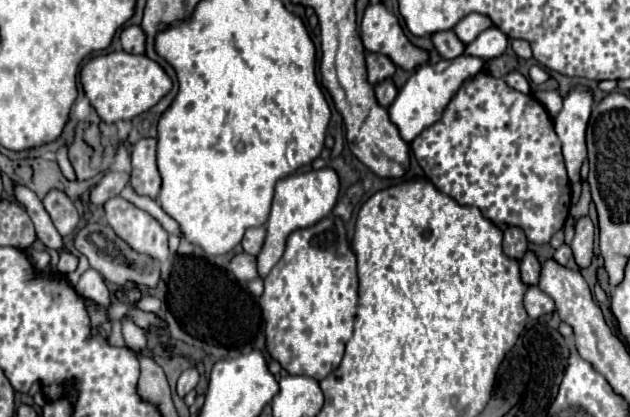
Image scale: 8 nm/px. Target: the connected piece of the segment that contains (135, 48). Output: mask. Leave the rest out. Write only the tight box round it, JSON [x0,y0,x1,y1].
[120,25,146,53]

